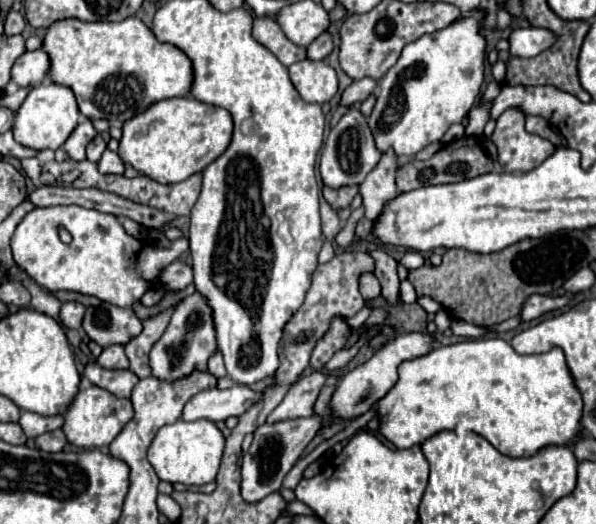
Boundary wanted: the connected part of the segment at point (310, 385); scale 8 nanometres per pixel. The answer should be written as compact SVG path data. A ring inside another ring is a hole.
M313 371L305 377L301 377L297 383L293 383L289 387L281 405L277 405L269 413L267 423L277 423L281 419L299 419L299 417L313 415L315 401L319 397L323 385L327 383L327 379L329 379L329 373L323 373L323 371Z

